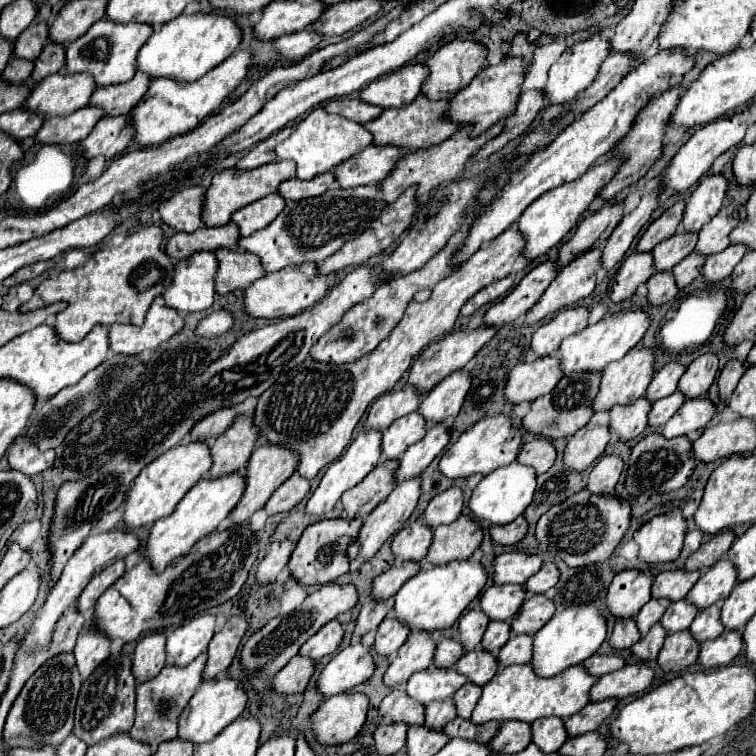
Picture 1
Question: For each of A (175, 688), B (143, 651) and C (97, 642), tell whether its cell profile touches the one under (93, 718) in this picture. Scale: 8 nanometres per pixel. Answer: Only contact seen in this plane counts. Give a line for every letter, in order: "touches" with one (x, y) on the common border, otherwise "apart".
A: touches (135, 709)
B: touches (131, 671)
C: touches (96, 669)

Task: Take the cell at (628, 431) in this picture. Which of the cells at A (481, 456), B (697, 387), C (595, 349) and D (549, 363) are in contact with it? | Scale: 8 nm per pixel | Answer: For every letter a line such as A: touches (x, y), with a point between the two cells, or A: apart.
A: apart
B: apart
C: apart
D: apart

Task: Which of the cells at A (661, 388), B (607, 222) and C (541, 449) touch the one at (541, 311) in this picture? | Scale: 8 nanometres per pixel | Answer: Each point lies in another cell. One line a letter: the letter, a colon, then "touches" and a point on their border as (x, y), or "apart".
A: apart
B: touches (580, 255)
C: apart

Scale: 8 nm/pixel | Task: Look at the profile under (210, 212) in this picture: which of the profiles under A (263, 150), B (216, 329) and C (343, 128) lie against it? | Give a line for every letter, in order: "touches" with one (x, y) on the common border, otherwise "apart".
A: touches (256, 167)
B: apart
C: touches (291, 161)

